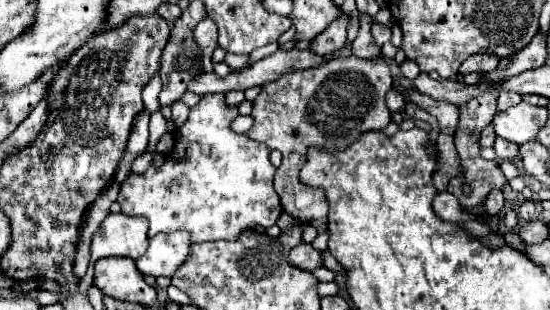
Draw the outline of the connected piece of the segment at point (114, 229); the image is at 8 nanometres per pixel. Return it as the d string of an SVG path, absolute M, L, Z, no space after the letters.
M108 214L92 236L90 244L90 262L87 272L80 279L78 290L88 294L93 283L93 268L96 260L108 256L126 256L136 260L148 248L148 224L144 216L126 216L126 214Z

